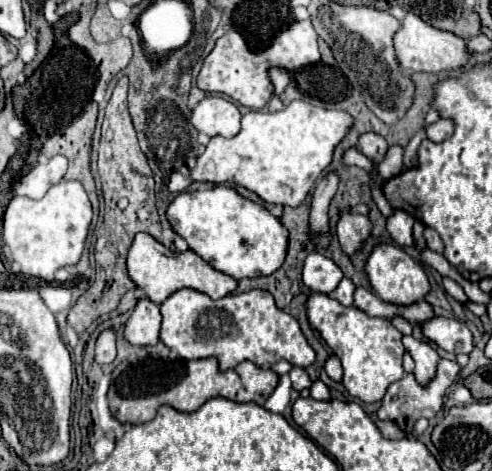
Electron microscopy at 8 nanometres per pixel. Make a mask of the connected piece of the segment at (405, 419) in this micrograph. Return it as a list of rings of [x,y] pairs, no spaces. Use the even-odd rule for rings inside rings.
[[[441,358],[439,364],[437,364],[435,376],[433,376],[427,384],[419,384],[413,372],[405,374],[401,380],[393,382],[393,384],[387,388],[387,392],[385,392],[383,400],[381,400],[381,408],[379,408],[379,412],[377,412],[377,418],[379,418],[379,420],[391,420],[391,422],[395,422],[407,436],[411,436],[413,426],[415,426],[415,422],[417,422],[421,416],[433,418],[433,416],[443,408],[443,396],[445,396],[447,388],[449,388],[449,386],[455,382],[455,378],[459,376],[459,370],[461,370],[461,368],[459,368],[457,362],[447,360],[447,358]]]

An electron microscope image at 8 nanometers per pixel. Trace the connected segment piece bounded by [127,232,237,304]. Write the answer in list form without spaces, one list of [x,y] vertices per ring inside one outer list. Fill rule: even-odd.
[[[139,232],[129,248],[127,272],[129,272],[129,278],[135,282],[135,286],[141,288],[145,296],[155,304],[165,302],[175,290],[181,290],[181,288],[193,288],[197,292],[207,294],[213,300],[223,298],[237,288],[237,282],[231,276],[215,270],[209,262],[205,262],[195,252],[187,250],[187,252],[173,254],[169,248],[165,248],[161,242],[157,242],[153,236],[145,232]]]

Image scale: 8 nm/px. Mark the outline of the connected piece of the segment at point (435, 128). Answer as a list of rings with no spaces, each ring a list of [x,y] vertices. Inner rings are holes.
[[[439,118],[437,122],[427,126],[427,138],[433,142],[443,142],[455,130],[455,122],[451,118]]]

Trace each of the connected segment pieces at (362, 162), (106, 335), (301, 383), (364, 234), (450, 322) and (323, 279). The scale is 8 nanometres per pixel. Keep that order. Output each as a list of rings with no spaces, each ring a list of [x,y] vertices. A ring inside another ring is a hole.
[[[351,146],[343,154],[343,166],[361,166],[369,172],[371,170],[371,160],[365,154],[361,154],[355,146]]]
[[[105,328],[95,342],[95,362],[97,364],[111,364],[115,360],[115,348],[117,346],[117,330]]]
[[[297,366],[291,368],[289,380],[291,380],[291,384],[293,384],[293,388],[295,388],[297,392],[301,392],[303,388],[309,388],[309,386],[311,386],[311,380],[309,380],[307,372],[305,372],[303,368],[297,368]]]
[[[349,212],[341,214],[337,222],[337,238],[343,254],[353,256],[355,252],[359,252],[365,240],[371,236],[371,230],[373,230],[373,224],[367,216],[349,214]]]
[[[433,316],[421,324],[421,330],[425,338],[429,338],[447,352],[469,354],[473,350],[473,336],[469,328],[459,320]]]
[[[319,252],[307,256],[305,266],[303,266],[303,284],[311,292],[329,294],[329,292],[333,292],[337,288],[341,278],[343,278],[343,272],[327,256],[323,256]]]

